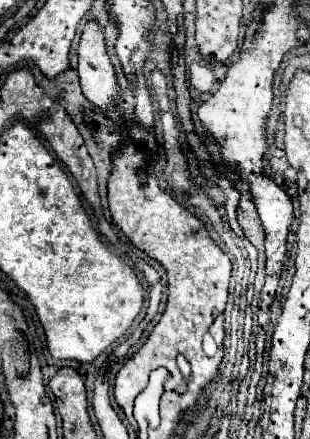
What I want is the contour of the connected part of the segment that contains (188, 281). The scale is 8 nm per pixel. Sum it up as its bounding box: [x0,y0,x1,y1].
[109,142,231,414]

